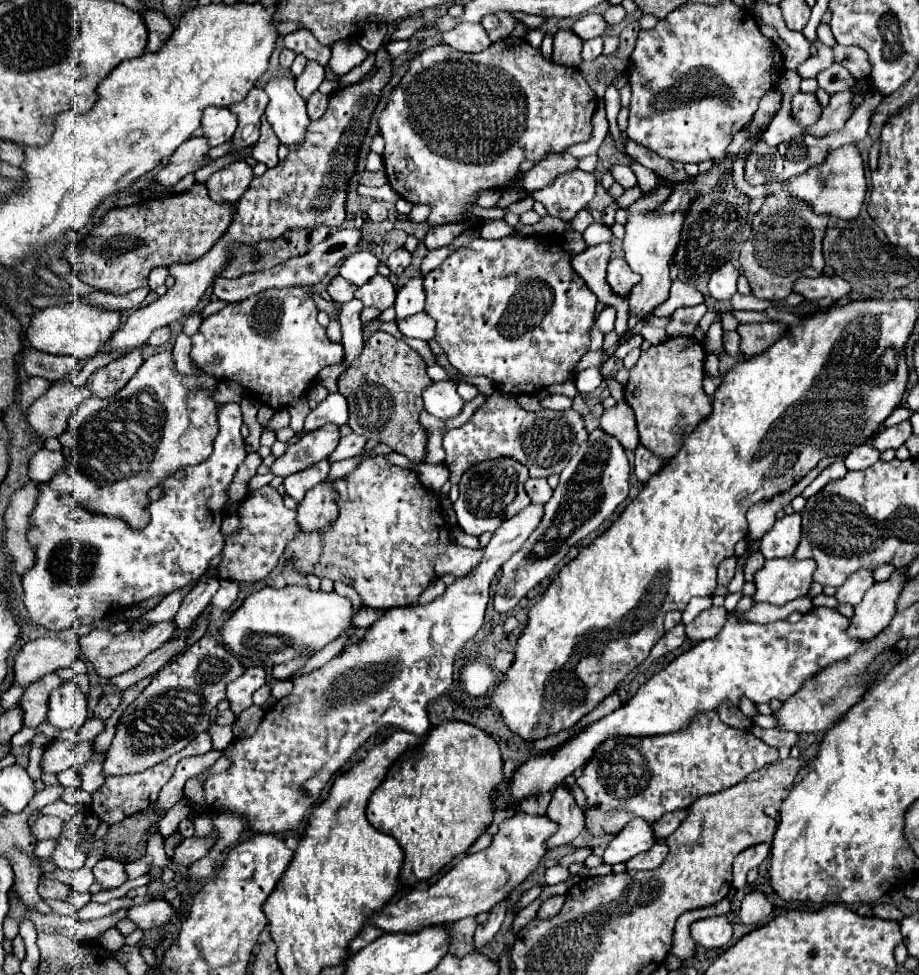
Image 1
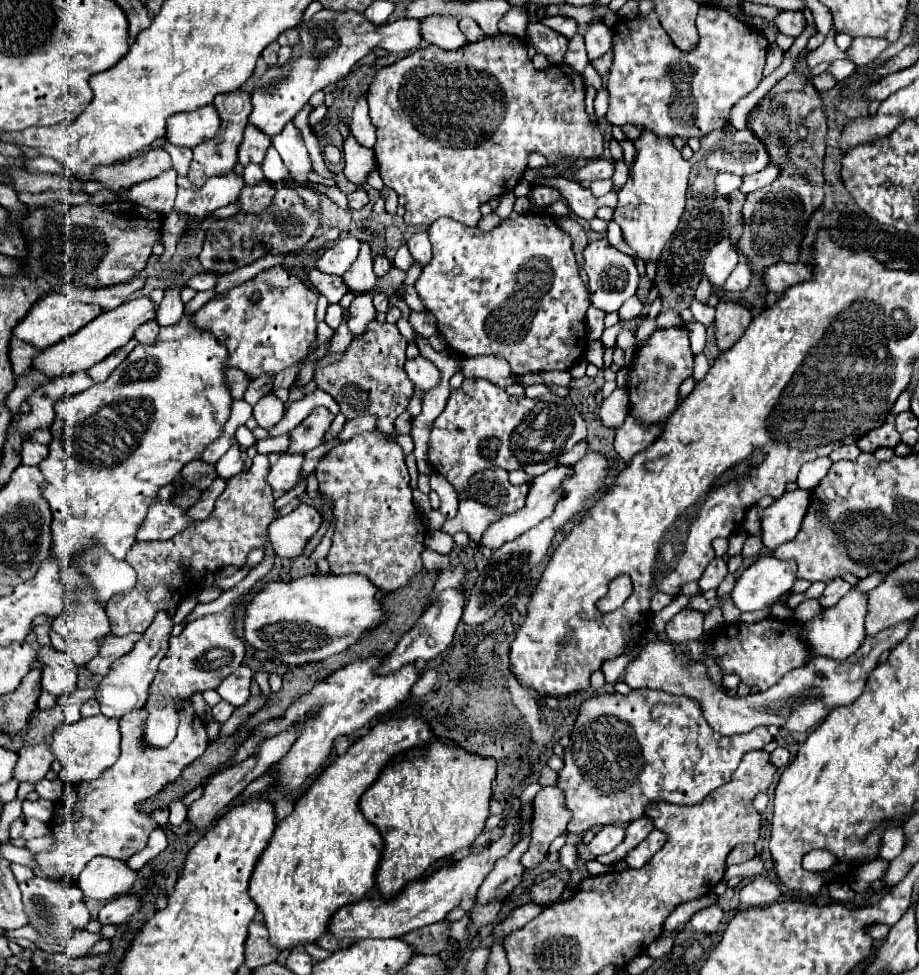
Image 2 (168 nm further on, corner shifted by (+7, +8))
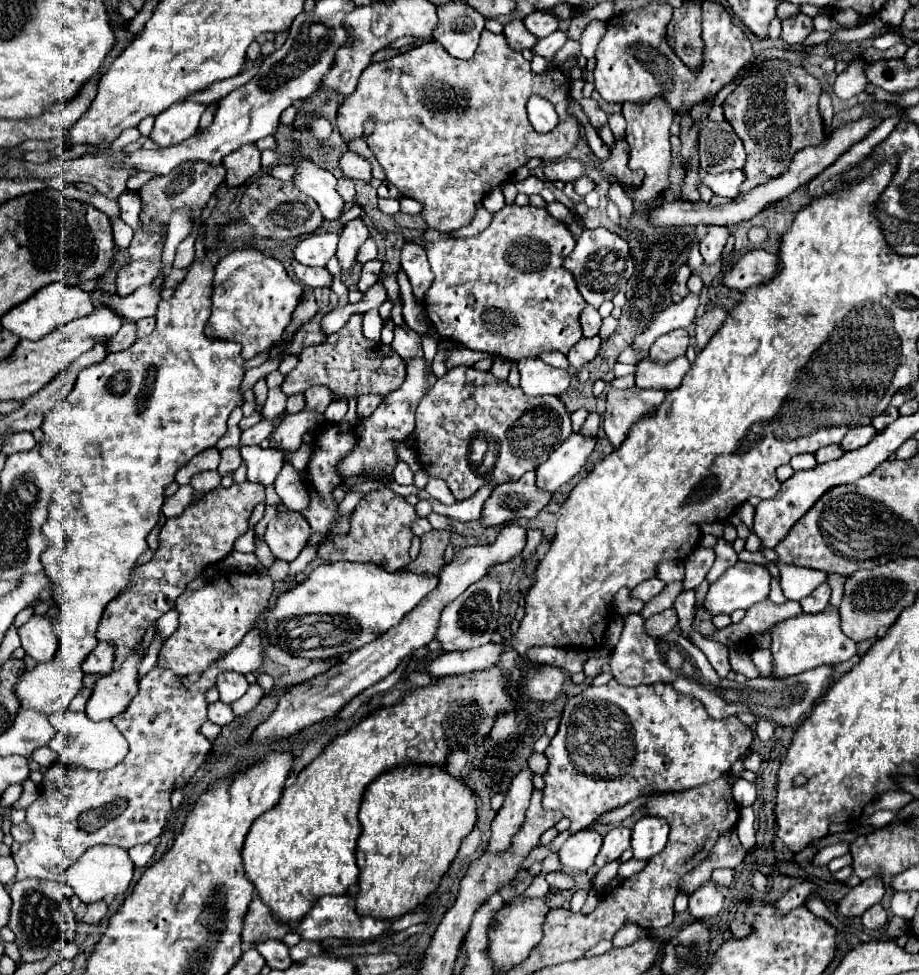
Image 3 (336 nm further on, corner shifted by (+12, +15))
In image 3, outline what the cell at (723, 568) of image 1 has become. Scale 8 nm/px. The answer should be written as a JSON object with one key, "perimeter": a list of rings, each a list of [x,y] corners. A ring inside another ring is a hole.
{"perimeter":[[[697,548],[683,564],[685,564],[685,580],[683,580],[683,588],[685,590],[691,590],[691,588],[697,588],[707,572],[711,570],[715,562],[715,552],[711,548]]]}

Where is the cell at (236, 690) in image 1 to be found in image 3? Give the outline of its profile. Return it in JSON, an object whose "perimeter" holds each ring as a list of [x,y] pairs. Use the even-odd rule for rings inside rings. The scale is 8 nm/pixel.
{"perimeter":[[[221,672],[217,676],[217,690],[221,694],[221,702],[233,704],[247,692],[249,682],[239,672]]]}

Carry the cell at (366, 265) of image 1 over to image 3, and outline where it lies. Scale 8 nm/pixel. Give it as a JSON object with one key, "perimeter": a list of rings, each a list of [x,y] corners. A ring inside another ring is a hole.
{"perimeter":[[[335,232],[309,234],[297,244],[293,256],[297,262],[305,266],[327,266],[327,262],[335,256],[337,242],[339,242],[339,234]]]}

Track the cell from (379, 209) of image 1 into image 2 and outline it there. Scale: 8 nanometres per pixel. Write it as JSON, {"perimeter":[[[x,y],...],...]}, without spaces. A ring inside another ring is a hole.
{"perimeter":[[[356,189],[348,193],[348,207],[350,209],[362,209],[368,205],[368,193],[364,189]]]}

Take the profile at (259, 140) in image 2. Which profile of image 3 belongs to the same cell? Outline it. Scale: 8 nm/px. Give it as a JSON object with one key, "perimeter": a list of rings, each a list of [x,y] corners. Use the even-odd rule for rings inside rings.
{"perimeter":[[[250,143],[225,156],[223,164],[227,168],[227,184],[239,186],[261,170],[261,152],[255,143]]]}

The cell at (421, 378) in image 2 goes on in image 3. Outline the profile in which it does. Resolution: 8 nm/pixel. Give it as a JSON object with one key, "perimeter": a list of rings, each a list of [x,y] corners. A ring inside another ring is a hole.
{"perimeter":[[[407,324],[405,326],[395,326],[395,338],[393,338],[393,350],[405,360],[413,358],[423,358],[423,348],[421,348],[421,336],[413,332]]]}

